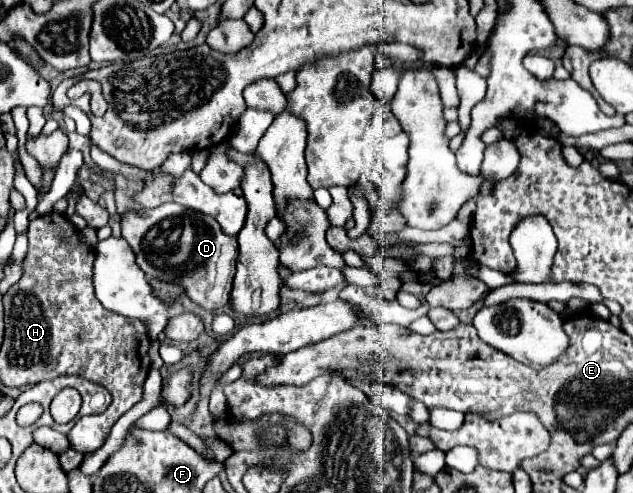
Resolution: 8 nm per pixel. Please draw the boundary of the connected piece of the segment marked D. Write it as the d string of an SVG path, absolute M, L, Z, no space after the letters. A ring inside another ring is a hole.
M163 203L153 209L129 213L121 221L121 227L123 239L131 245L137 265L149 279L181 285L183 293L195 305L207 311L225 307L229 303L239 245L237 237L221 233L221 227L213 217L177 203Z

